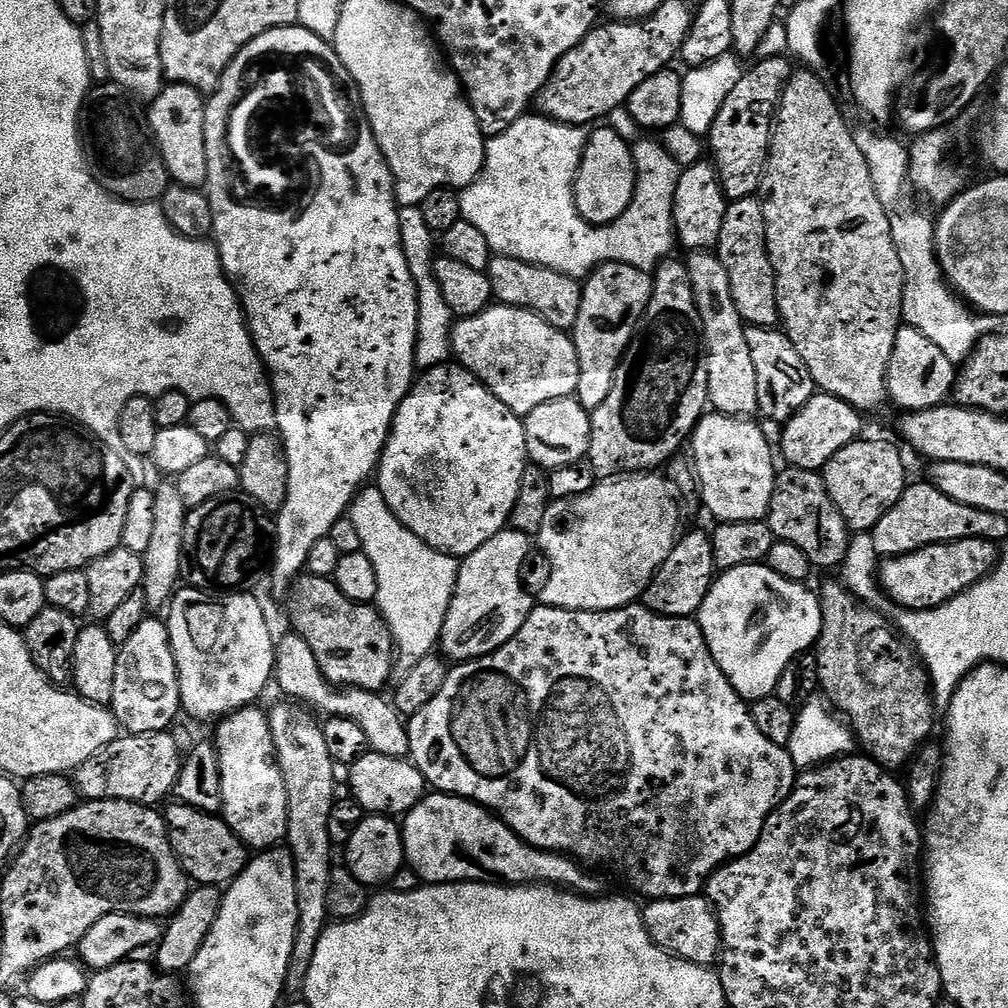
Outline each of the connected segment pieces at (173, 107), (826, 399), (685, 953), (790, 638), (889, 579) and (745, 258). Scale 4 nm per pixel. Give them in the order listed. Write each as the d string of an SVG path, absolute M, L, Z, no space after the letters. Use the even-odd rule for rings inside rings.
M168 84L150 108L152 137L160 145L169 177L187 188L203 189L208 183L208 106L202 94L185 84Z
M813 394L810 402L806 402L806 406L802 410L798 410L798 414L791 416L787 424L783 425L781 432L784 433L780 436L780 448L778 444L779 455L781 452L788 459L787 463L793 468L820 472L830 462L830 458L834 458L834 454L838 454L838 450L842 450L848 444L853 444L855 440L861 439L860 420L862 420L861 413L846 402L827 394Z
M703 895L654 900L643 905L642 915L649 938L663 952L669 952L679 960L688 960L703 968L715 965L721 959L720 923L715 908Z
M764 562L725 568L713 580L710 594L706 594L706 602L702 602L698 623L714 662L718 662L722 674L726 674L736 693L748 702L761 700L775 693L782 674L787 668L793 667L797 657L804 654L799 652L804 652L807 648L809 651L820 639L820 597L813 589L811 592L808 586L790 582L782 578L782 574L774 574L774 570L770 570Z
M966 538L965 540L955 540L949 544L931 544L905 556L885 559L878 568L880 587L886 593L887 599L893 600L897 604L895 606L897 609L909 612L930 610L950 602L958 594L962 594L967 588L989 576L999 559L1000 548L993 541L983 540L982 538Z
M755 195L729 203L722 222L718 255L728 275L734 306L745 325L776 328L780 324L780 311L776 305L776 275L772 269L772 259L768 257L764 205Z

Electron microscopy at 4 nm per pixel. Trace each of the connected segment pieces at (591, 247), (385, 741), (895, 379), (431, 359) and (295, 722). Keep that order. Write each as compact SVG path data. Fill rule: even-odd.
M525 114L522 118L518 118L518 122L514 122L514 126L510 126L502 134L491 137L484 146L484 165L473 184L467 184L460 192L460 214L463 220L470 222L470 226L475 226L483 236L486 242L490 242L493 253L506 258L514 258L518 262L526 262L533 264L539 268L549 268L558 274L566 274L570 278L583 281L590 275L595 268L601 268L604 264L629 264L638 270L651 273L660 267L665 260L673 255L672 244L674 248L674 229L672 226L672 215L674 214L674 190L678 186L678 178L682 171L676 160L664 147L663 143L652 140L641 139L633 145L632 157L636 161L636 178L635 190L632 195L632 201L626 211L614 222L609 224L595 225L588 224L578 214L578 206L576 205L576 171L580 169L580 159L584 153L584 148L588 144L589 129L578 124L560 124L556 120L552 120L549 116L539 114Z
M287 634L276 640L276 666L274 684L285 692L287 699L309 704L312 708L324 712L325 717L337 716L350 718L350 722L358 722L362 734L366 734L366 742L371 751L386 754L390 758L405 759L409 755L408 730L405 721L396 710L391 699L385 698L380 692L366 692L357 688L337 688L318 670L318 662L314 662L314 654L310 646L300 636Z
M901 326L892 351L892 361L888 364L888 399L893 405L896 403L898 407L904 408L900 410L905 413L939 408L947 401L944 400L947 396L949 399L953 395L957 371L957 365L952 364L950 358L946 358L946 354L942 354L942 350L938 350L938 346L934 346L934 342L930 342L930 338L918 334L918 330Z
M419 206L414 208L401 207L400 214L400 237L402 238L402 250L406 254L406 266L410 266L412 281L416 284L416 297L418 298L418 330L416 331L416 367L420 370L429 368L439 368L445 363L444 359L452 356L452 326L454 317L451 310L446 306L442 298L442 292L438 290L436 274L434 271L434 255L432 251L437 251L438 244L434 241L434 233L426 226L426 221L422 218L422 210Z
M283 702L268 712L270 734L276 747L276 765L282 770L282 782L286 786L288 803L288 835L286 847L294 858L296 867L296 897L298 898L298 926L294 938L294 954L288 967L289 993L299 993L306 982L318 938L324 933L330 917L326 910L326 893L330 891L330 874L334 867L330 842L330 830L326 821L337 799L336 768L330 753L326 751L326 741L322 738L322 727L308 716L299 712L299 707Z

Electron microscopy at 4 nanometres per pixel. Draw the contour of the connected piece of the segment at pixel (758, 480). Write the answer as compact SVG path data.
M713 411L711 414L705 414L699 422L696 423L696 428L692 432L690 437L690 445L692 444L692 460L691 463L694 465L694 480L698 485L698 492L700 488L700 496L704 499L704 504L708 507L708 512L713 516L713 521L729 524L730 522L754 522L755 520L764 520L768 515L768 507L770 506L770 498L774 494L774 482L778 475L778 467L772 461L772 452L774 456L774 448L768 445L768 440L764 437L764 432L759 428L758 425L752 424L751 419L741 418L738 416L724 416L721 412Z

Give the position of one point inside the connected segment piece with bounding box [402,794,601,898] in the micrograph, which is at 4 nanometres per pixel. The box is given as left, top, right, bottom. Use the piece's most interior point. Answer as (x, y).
(447, 840)

